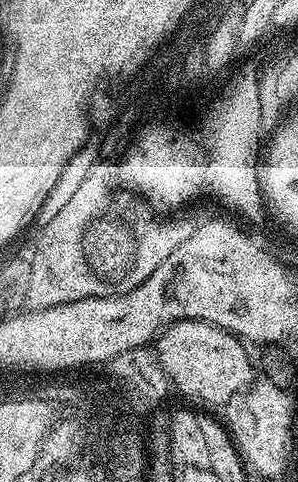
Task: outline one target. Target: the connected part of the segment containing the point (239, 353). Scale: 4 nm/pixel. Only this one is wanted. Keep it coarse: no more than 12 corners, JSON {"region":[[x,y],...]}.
{"region":[[175,322],[155,340],[170,385],[226,405],[255,364],[233,333]]}

